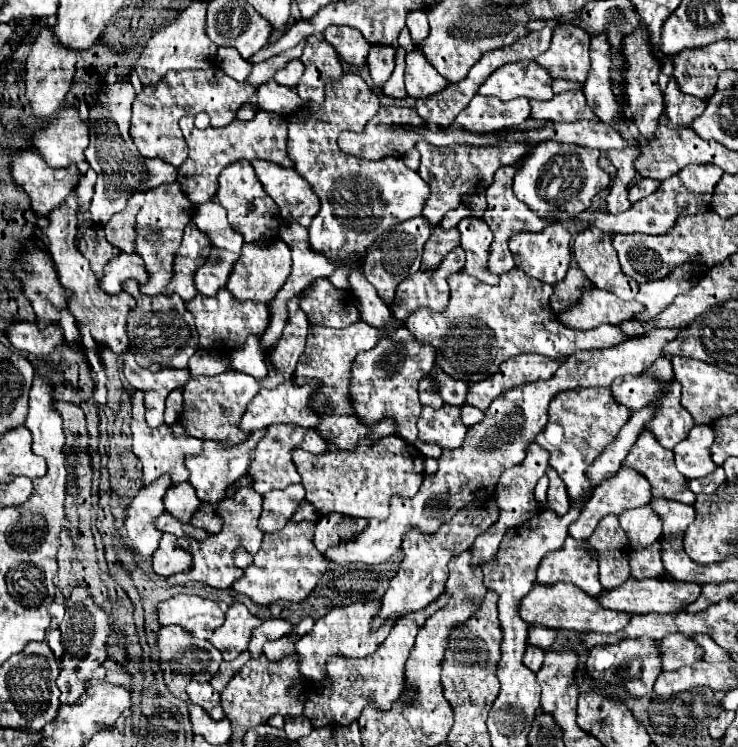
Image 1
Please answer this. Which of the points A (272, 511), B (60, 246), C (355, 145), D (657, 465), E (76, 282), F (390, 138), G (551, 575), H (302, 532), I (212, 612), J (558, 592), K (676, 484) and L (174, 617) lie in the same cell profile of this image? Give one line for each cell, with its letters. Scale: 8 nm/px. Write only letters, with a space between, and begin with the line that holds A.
A
B E
C F
D K
G
H
I L
J

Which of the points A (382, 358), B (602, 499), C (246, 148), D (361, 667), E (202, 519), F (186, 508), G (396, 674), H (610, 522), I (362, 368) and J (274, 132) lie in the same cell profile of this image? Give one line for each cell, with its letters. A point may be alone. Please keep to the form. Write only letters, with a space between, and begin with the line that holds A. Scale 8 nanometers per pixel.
A I
B
C J
D G
E
F
H

